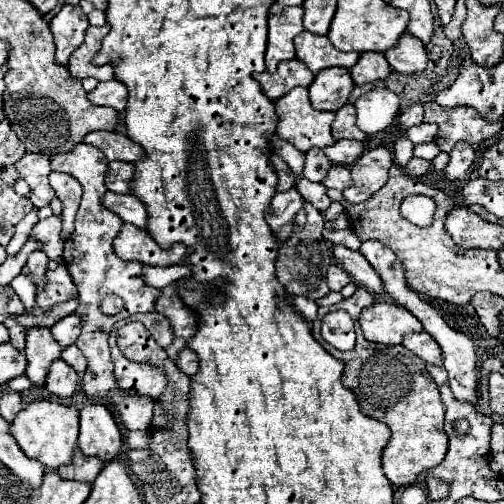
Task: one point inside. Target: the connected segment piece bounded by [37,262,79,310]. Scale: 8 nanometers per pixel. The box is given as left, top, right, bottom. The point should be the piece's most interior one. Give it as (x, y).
(59, 288)

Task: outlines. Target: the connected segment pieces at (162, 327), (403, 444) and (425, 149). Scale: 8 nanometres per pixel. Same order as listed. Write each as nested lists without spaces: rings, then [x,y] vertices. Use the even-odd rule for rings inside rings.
[[[151,312],[151,314],[135,314],[135,316],[129,316],[129,318],[121,320],[121,322],[117,322],[117,324],[113,326],[109,338],[115,338],[117,330],[119,330],[123,324],[135,322],[135,320],[141,322],[141,324],[153,334],[153,338],[157,340],[157,344],[159,344],[161,348],[167,348],[167,346],[173,342],[173,330],[171,330],[171,324],[169,324],[167,318],[163,318],[163,314],[159,314],[159,312]]]
[[[357,286],[357,292],[351,298],[345,298],[339,302],[339,308],[349,312],[351,318],[355,320],[357,344],[351,352],[341,352],[321,338],[319,334],[321,316],[317,316],[317,320],[313,322],[311,332],[313,332],[313,338],[325,346],[327,352],[331,352],[335,358],[345,362],[345,372],[341,376],[341,382],[357,396],[361,410],[371,418],[385,422],[389,426],[391,438],[383,450],[383,471],[397,488],[407,488],[417,482],[419,474],[439,466],[439,462],[443,462],[447,454],[449,438],[443,430],[445,406],[441,404],[437,384],[433,382],[431,374],[425,368],[427,364],[417,354],[411,354],[401,344],[379,346],[363,338],[357,318],[359,318],[359,312],[371,304],[373,304],[373,296],[363,286]]]
[[[431,142],[431,144],[419,144],[419,146],[413,148],[413,156],[423,158],[423,160],[433,160],[439,152],[441,150],[439,150],[439,146],[435,142]]]

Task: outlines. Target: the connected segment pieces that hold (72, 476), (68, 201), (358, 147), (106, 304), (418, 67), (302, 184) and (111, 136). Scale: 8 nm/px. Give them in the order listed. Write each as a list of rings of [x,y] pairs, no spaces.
[[[75,450],[75,458],[71,464],[59,466],[57,472],[61,478],[67,480],[83,480],[83,482],[93,482],[99,470],[103,468],[103,460],[97,456],[83,456],[81,450]]]
[[[51,172],[49,174],[49,182],[53,186],[53,190],[57,192],[57,198],[63,204],[63,230],[61,230],[61,238],[67,240],[75,228],[75,214],[79,208],[79,200],[81,200],[81,184],[69,176],[69,174],[61,174],[61,172]]]
[[[337,140],[331,146],[325,146],[323,152],[333,164],[351,166],[361,154],[363,154],[365,142],[353,142],[353,140]]]
[[[114,294],[105,296],[105,300],[101,302],[101,310],[108,316],[117,314],[123,308],[123,300]]]
[[[405,32],[401,36],[401,40],[395,48],[385,52],[385,58],[387,58],[389,66],[401,74],[419,74],[425,70],[425,64],[427,64],[427,54],[425,54],[423,42],[409,32]]]
[[[301,178],[299,182],[297,182],[297,186],[295,186],[297,190],[299,190],[299,194],[307,200],[307,202],[311,202],[321,214],[329,208],[329,204],[331,204],[331,200],[329,200],[329,196],[327,196],[327,188],[323,186],[323,184],[317,184],[317,182],[307,182],[305,178]]]
[[[91,132],[83,140],[85,144],[93,144],[105,152],[107,160],[121,160],[121,162],[139,162],[143,158],[143,148],[129,140],[125,134],[117,132]]]

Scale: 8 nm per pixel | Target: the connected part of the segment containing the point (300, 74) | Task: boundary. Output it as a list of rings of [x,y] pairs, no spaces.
[[[297,58],[279,62],[277,72],[273,74],[271,72],[255,74],[255,80],[261,84],[261,90],[269,100],[279,100],[283,94],[291,92],[297,86],[309,86],[313,78],[315,76],[309,72],[309,68]]]

